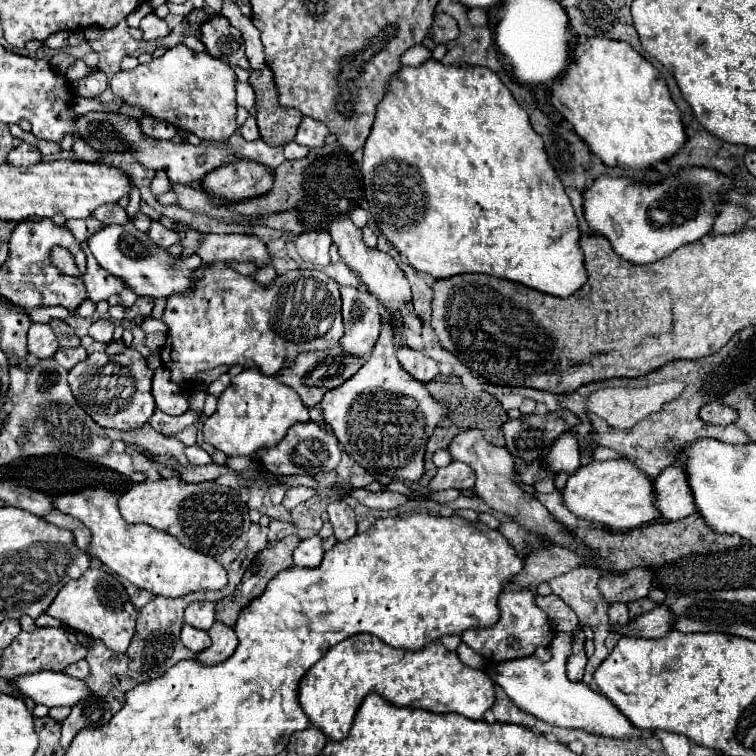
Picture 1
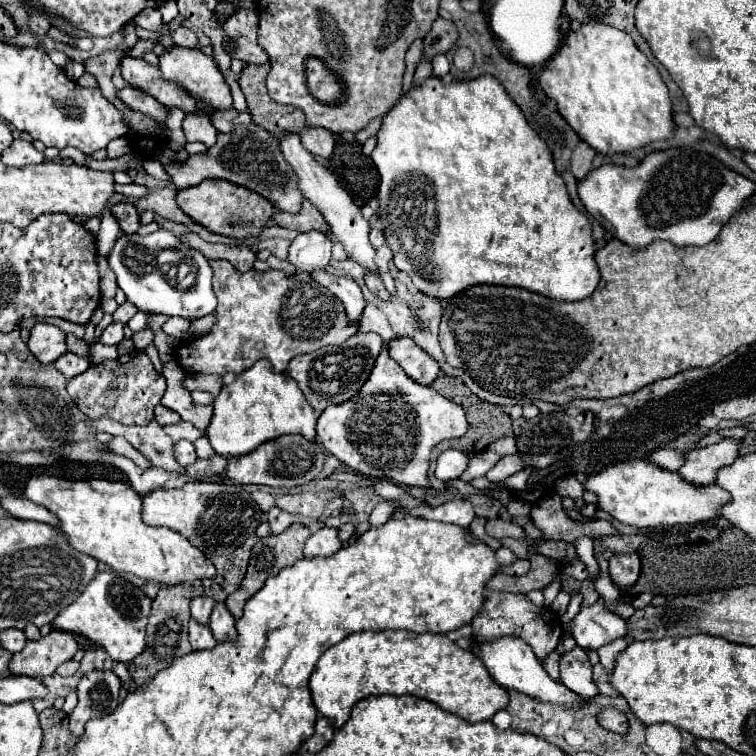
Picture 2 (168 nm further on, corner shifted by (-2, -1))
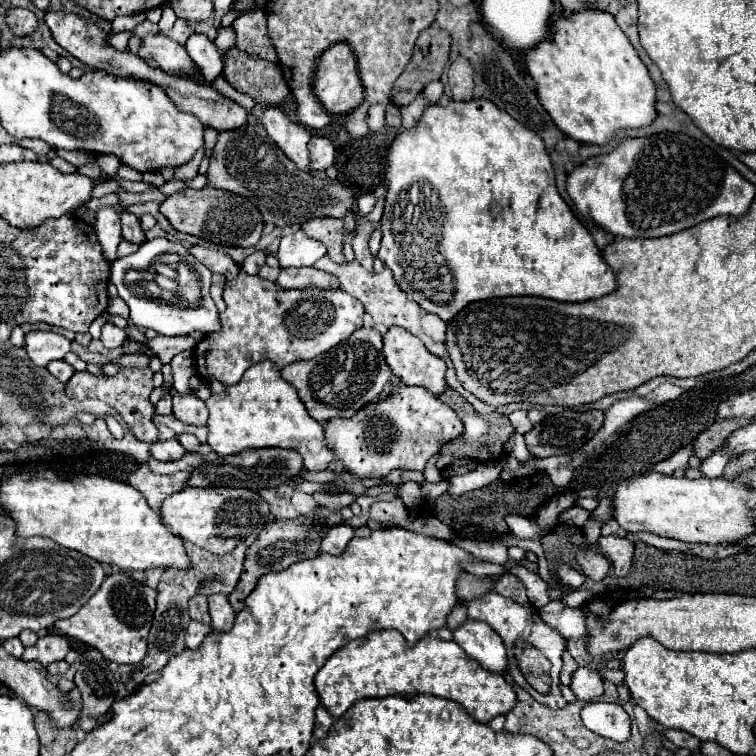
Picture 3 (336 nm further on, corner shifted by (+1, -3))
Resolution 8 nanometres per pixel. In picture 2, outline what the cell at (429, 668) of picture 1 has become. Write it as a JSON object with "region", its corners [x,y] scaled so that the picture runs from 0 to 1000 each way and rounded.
{"region":[[[507,833],[507,836],[470,836],[451,847],[448,852],[438,854],[419,876],[414,892],[411,892],[411,923],[425,947],[430,947],[438,960],[446,966],[451,963],[464,944],[464,934],[472,931],[478,923],[491,918],[544,918],[552,923],[562,923],[567,929],[575,929],[586,939],[604,944],[607,950],[618,955],[636,955],[649,952],[652,944],[671,934],[673,921],[671,913],[665,913],[649,892],[644,892],[644,884],[639,876],[620,860],[610,860],[599,847],[594,847],[589,839],[546,839],[538,833]]]}

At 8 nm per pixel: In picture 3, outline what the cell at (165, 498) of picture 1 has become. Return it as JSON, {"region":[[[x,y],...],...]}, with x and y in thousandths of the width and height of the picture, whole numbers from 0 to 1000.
{"region":[[[251,646],[222,656],[214,667],[214,693],[233,709],[278,728],[280,733],[299,733],[325,709],[339,709],[354,690],[354,664],[331,646]]]}

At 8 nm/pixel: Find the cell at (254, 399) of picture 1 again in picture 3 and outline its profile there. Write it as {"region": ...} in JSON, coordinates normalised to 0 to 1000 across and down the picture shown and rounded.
{"region":[[[347,476],[344,481],[328,487],[315,508],[299,513],[291,521],[280,521],[272,529],[272,540],[278,545],[275,587],[288,603],[304,603],[304,601],[323,598],[331,593],[381,593],[381,595],[394,598],[399,603],[402,619],[413,624],[431,622],[437,611],[442,608],[439,593],[434,593],[434,585],[429,582],[429,563],[407,550],[399,529],[394,526],[392,513],[370,497],[370,489],[357,476]]]}

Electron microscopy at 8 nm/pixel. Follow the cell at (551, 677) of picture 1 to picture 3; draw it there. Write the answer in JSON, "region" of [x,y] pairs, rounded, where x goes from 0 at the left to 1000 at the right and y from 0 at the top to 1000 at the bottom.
{"region":[[[616,820],[614,825],[608,825],[601,836],[598,836],[598,847],[627,873],[632,873],[640,884],[651,886],[651,889],[659,889],[659,892],[667,892],[672,894],[669,889],[669,881],[672,881],[672,873],[669,873],[669,857],[661,847],[661,841],[640,823],[632,823],[632,820]]]}

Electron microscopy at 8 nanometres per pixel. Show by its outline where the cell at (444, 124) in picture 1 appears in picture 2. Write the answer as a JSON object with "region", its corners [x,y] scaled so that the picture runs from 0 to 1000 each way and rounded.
{"region":[[[639,98],[639,103],[626,103],[626,106],[597,106],[594,111],[586,111],[586,106],[578,101],[562,103],[557,114],[549,114],[546,119],[533,124],[530,132],[507,153],[507,164],[499,175],[499,193],[491,201],[491,212],[504,230],[499,283],[501,291],[507,294],[509,315],[520,331],[520,347],[528,357],[544,365],[544,373],[557,386],[581,397],[591,397],[626,376],[655,376],[655,378],[694,381],[739,399],[763,399],[779,394],[790,381],[792,357],[784,344],[787,323],[782,315],[782,294],[753,265],[747,241],[734,228],[731,206],[724,190],[708,177],[705,169],[700,169],[689,143],[681,140],[679,130],[671,124],[671,119],[665,119],[665,111],[657,103],[649,103],[649,98]]]}

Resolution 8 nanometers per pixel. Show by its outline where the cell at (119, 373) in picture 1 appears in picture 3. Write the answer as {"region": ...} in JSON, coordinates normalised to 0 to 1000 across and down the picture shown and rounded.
{"region":[[[159,487],[153,497],[124,497],[119,492],[98,492],[98,497],[87,505],[87,519],[90,526],[98,529],[114,529],[114,526],[127,526],[140,534],[146,534],[156,548],[164,553],[175,574],[188,582],[188,585],[204,585],[209,579],[209,569],[204,563],[204,540],[196,529],[198,519],[204,516],[201,511],[201,489],[198,487]]]}

